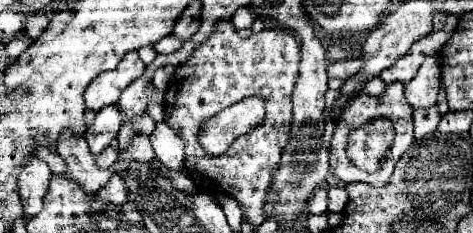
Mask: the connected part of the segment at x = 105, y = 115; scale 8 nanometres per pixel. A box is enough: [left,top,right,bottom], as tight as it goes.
[83,104,121,156]

